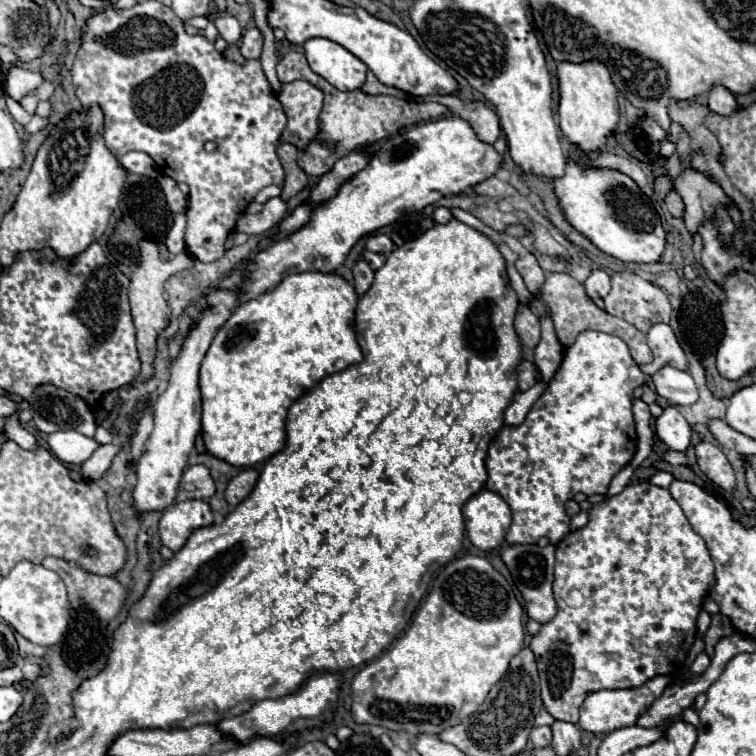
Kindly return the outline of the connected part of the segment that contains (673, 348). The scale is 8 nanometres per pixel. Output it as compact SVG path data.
M656 323L648 331L648 345L654 353L654 361L650 365L640 365L642 373L654 375L662 365L674 365L676 369L688 369L686 355L682 347L678 345L678 339L670 325L666 323Z

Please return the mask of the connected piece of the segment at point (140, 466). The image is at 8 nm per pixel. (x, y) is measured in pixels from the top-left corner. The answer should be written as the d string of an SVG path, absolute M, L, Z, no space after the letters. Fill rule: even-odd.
M222 289L222 291L210 293L206 299L208 299L208 311L200 319L200 323L190 331L178 357L172 361L168 387L152 403L154 431L150 433L150 439L146 441L144 451L136 461L138 481L132 493L134 509L138 515L150 513L150 511L164 511L176 501L180 479L188 463L188 455L194 449L196 435L200 433L202 403L200 403L200 389L198 389L198 369L214 339L214 333L226 323L232 309L238 305L238 295Z

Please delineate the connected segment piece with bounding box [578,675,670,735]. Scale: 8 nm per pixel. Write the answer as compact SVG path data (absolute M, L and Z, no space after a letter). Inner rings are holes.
M658 675L658 677L646 681L640 687L634 687L634 689L614 689L614 691L604 689L604 691L590 693L586 697L586 701L582 703L582 707L580 707L580 721L578 721L578 725L584 731L590 731L594 735L610 733L610 731L620 729L620 727L630 727L630 725L636 723L638 713L644 713L662 695L662 691L668 687L668 683L670 683L668 675Z

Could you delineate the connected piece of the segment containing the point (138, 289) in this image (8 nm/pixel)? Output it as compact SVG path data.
M140 239L138 247L140 247L140 263L130 277L128 297L130 297L130 307L132 307L132 321L136 325L136 347L138 347L140 361L142 361L142 371L140 371L138 379L144 381L144 379L152 377L152 361L154 361L154 355L156 355L156 337L168 325L168 317L170 317L170 309L168 309L168 303L164 299L164 283L176 271L192 267L194 259L188 251L182 251L172 261L162 263L160 257L158 257L158 249L152 241Z

